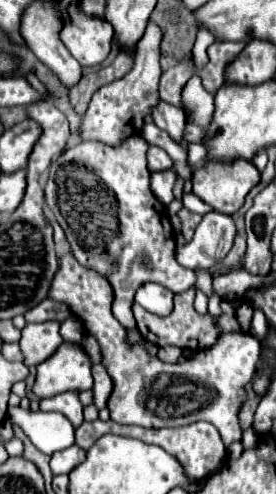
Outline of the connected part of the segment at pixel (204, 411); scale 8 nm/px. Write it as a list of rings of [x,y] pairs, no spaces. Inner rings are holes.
[[[71,253],[63,255],[59,261],[59,271],[53,279],[51,299],[63,301],[71,307],[71,311],[83,321],[85,331],[91,333],[103,353],[103,365],[107,367],[115,389],[109,397],[109,411],[113,421],[123,421],[125,425],[141,425],[141,427],[181,427],[191,425],[195,421],[207,421],[213,423],[225,447],[229,447],[233,441],[241,439],[241,427],[237,421],[239,407],[245,399],[243,385],[247,385],[257,369],[259,361],[259,339],[247,333],[225,333],[217,339],[217,343],[207,349],[199,351],[191,359],[183,359],[183,363],[163,363],[157,357],[151,357],[141,343],[135,347],[129,347],[125,343],[125,327],[113,319],[111,301],[113,291],[109,287],[109,281],[101,277],[95,271],[89,271],[87,267],[79,265],[77,259],[73,259]],[[145,407],[147,407],[147,421],[145,421]],[[145,421],[145,423],[135,423]]]

